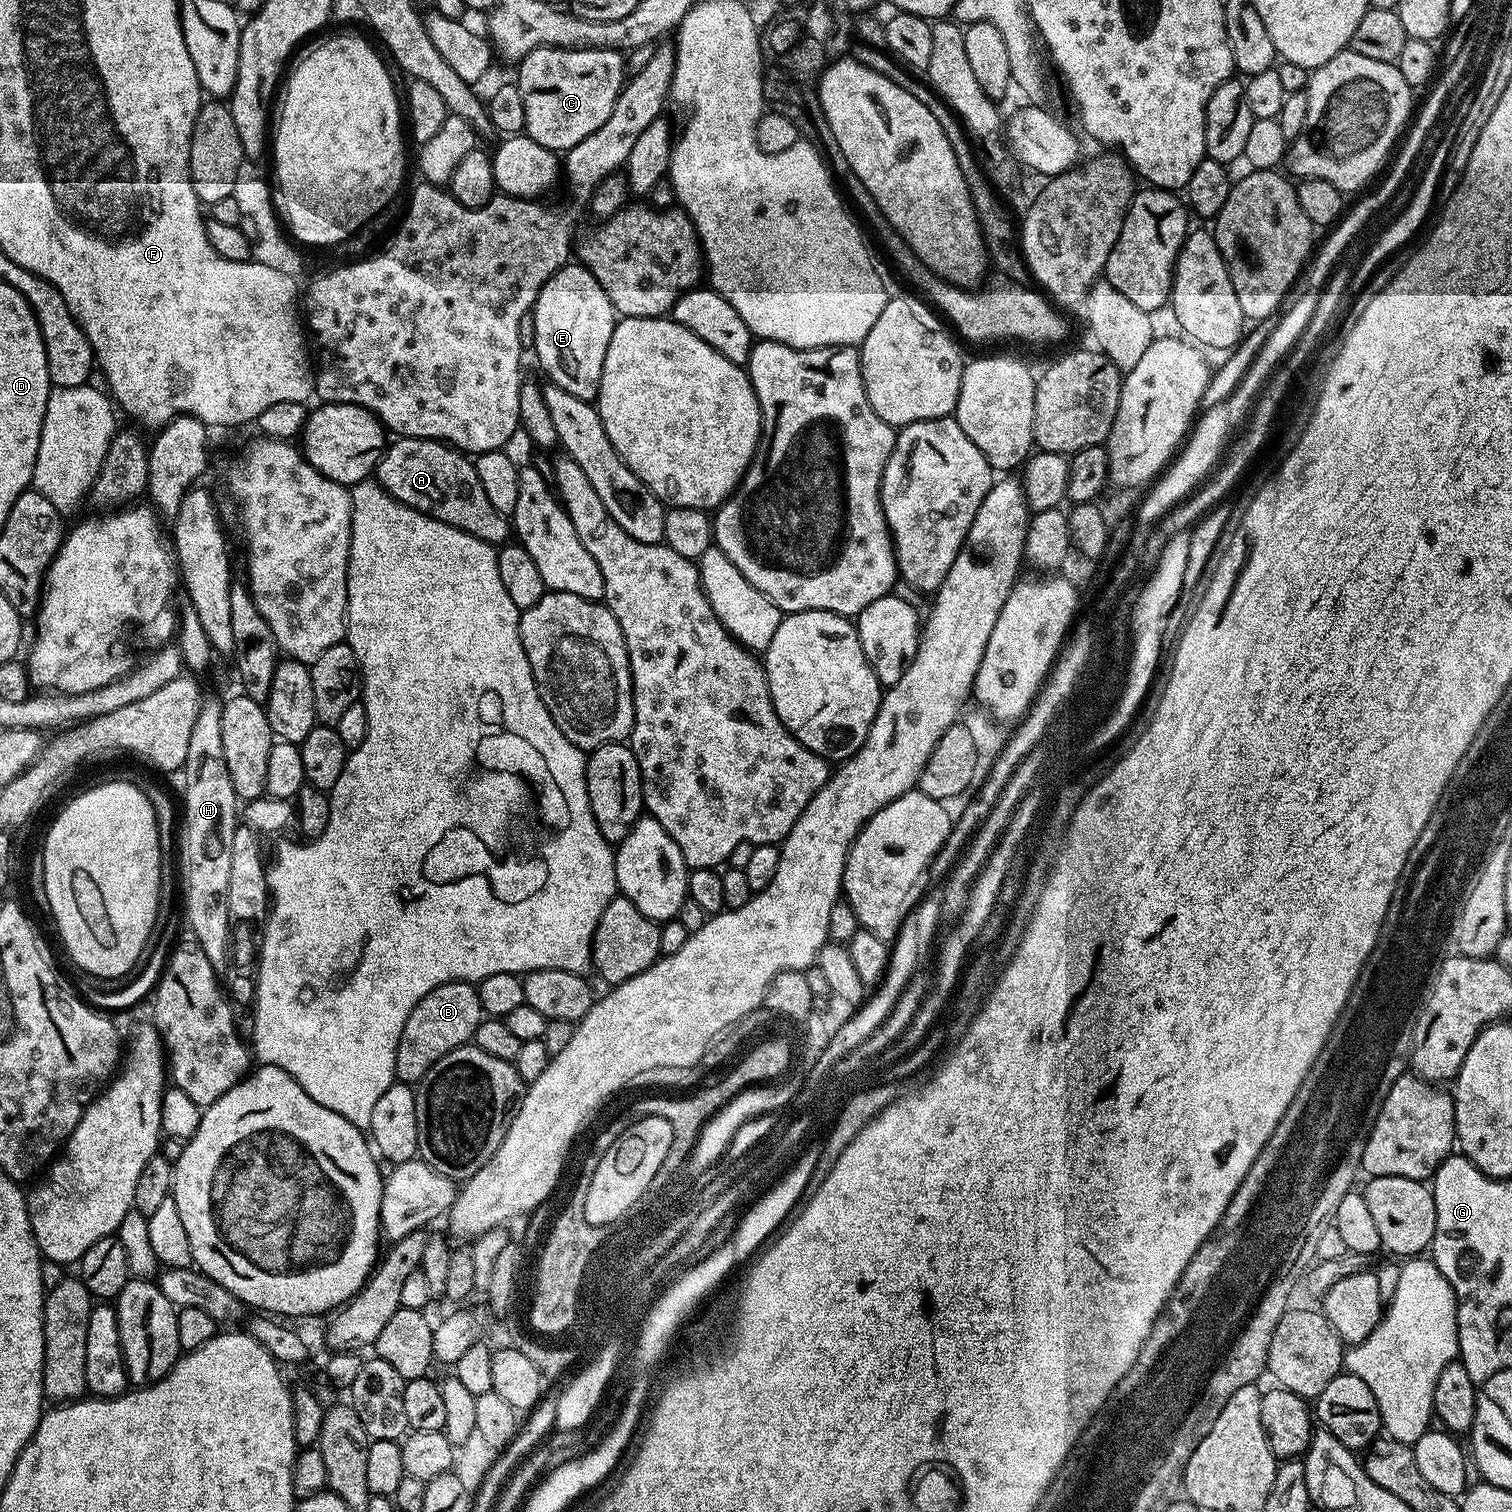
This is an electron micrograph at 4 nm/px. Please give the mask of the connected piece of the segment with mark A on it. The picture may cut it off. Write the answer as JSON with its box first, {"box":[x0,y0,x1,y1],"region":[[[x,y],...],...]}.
{"box":[374,436,513,546],"region":[[[401,436],[393,441],[377,462],[374,479],[395,500],[493,546],[503,545],[513,535],[509,517],[494,510],[478,479],[475,463],[465,453],[447,443],[419,440],[416,436]]]}

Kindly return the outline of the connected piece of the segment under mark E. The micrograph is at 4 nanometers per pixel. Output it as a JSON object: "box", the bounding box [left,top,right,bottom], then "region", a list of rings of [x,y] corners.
{"box":[530,262,618,401],"region":[[[569,262],[549,278],[546,286],[538,294],[535,305],[530,313],[532,332],[536,335],[536,356],[544,367],[544,372],[551,383],[562,386],[574,398],[595,401],[600,393],[602,382],[602,366],[606,362],[606,346],[610,346],[610,338],[616,329],[618,313],[613,308],[610,298],[606,298],[606,290],[598,286],[598,278],[590,274],[590,270],[579,262]]]}

